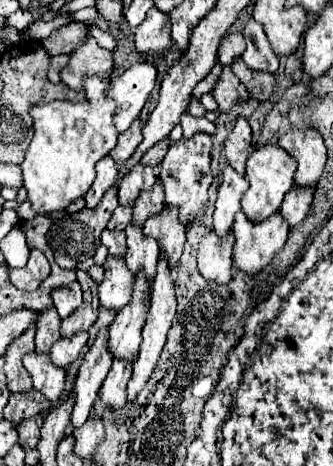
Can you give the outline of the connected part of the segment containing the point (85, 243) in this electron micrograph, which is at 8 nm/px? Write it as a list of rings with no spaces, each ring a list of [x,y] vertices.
[[[112,186],[112,190],[108,190],[108,194],[104,194],[104,198],[100,200],[100,206],[96,208],[86,208],[82,212],[76,214],[64,214],[60,220],[56,220],[50,230],[48,230],[48,244],[56,256],[56,262],[62,268],[76,268],[78,258],[76,256],[84,256],[84,254],[94,254],[96,248],[100,246],[100,232],[106,228],[114,208],[118,206],[116,200],[116,186]]]

